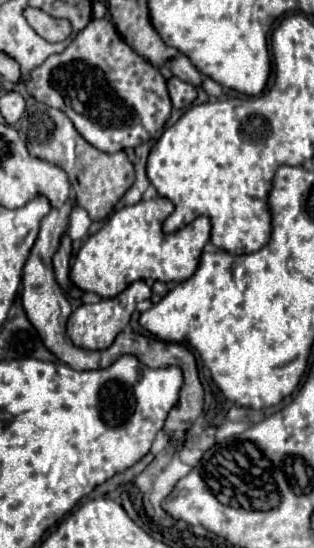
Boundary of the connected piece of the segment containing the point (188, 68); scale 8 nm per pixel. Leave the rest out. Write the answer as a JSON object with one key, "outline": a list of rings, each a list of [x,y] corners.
{"outline":[[[178,54],[178,56],[170,58],[168,60],[168,68],[172,70],[174,76],[182,78],[184,82],[190,82],[194,86],[200,86],[200,82],[202,82],[202,74],[194,68],[194,64],[190,62],[190,58],[184,56],[184,54]]]}

